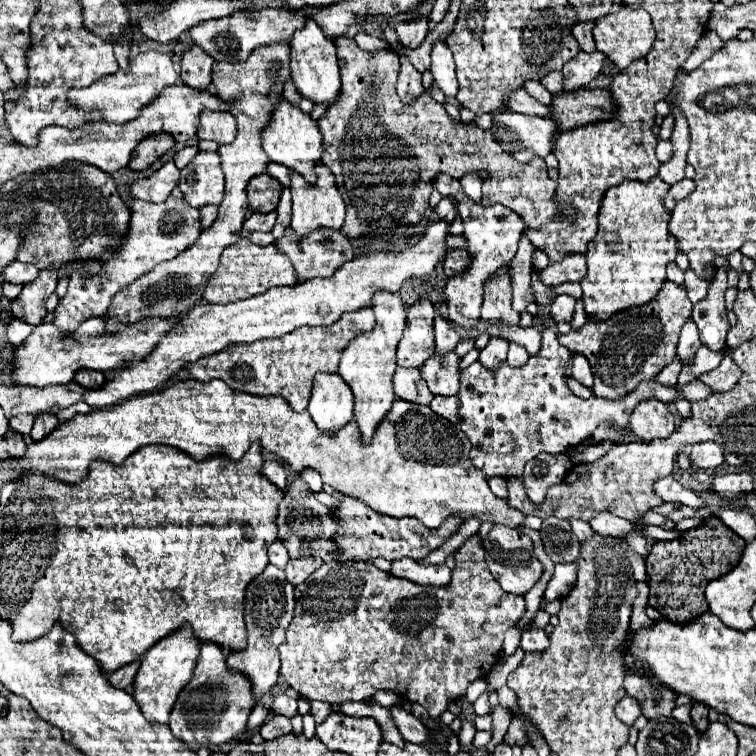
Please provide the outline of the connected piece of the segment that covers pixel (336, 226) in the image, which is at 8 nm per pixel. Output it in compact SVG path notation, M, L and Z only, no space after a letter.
M320 164L318 166L318 182L314 188L310 188L306 184L306 180L302 180L302 176L296 176L292 172L292 200L294 200L294 210L292 210L292 230L296 232L298 240L306 238L310 232L320 230L320 228L332 228L332 230L340 230L342 222L344 222L344 200L334 184L334 176L330 176L330 170Z

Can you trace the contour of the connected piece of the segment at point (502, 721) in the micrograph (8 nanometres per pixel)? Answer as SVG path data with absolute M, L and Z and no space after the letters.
M496 706L494 708L494 714L492 714L492 728L490 728L490 734L492 734L492 740L486 744L486 750L492 754L494 748L504 740L504 734L508 730L508 724L510 724L510 714L508 710L504 710L502 706Z

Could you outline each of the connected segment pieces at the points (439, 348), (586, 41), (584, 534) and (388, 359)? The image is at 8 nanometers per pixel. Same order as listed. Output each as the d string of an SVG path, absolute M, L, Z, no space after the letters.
M436 314L436 322L434 322L434 330L436 330L436 354L440 356L442 352L454 350L458 344L458 334L454 330L454 326L444 320L440 314Z
M578 22L574 26L572 34L574 34L582 52L594 52L596 50L596 44L594 44L594 38L592 38L592 28L594 28L594 22Z
M568 518L568 522L570 522L570 526L572 526L572 532L576 534L576 538L578 538L580 542L584 542L584 540L588 540L588 538L592 538L592 536L594 536L594 530L590 528L590 524L588 524L586 520Z
M392 292L374 294L372 310L376 314L374 330L364 332L362 336L350 342L350 348L346 348L346 352L342 354L338 368L338 374L354 394L354 422L360 428L362 444L370 444L378 424L384 420L384 416L392 408L392 402L396 400L392 390L392 376L396 372L396 348L406 328L406 310L400 300L400 294Z

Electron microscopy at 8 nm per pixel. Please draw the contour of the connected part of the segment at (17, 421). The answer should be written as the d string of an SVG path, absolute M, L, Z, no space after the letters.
M34 416L14 418L14 420L10 420L10 430L12 430L12 432L16 432L16 434L22 434L22 436L28 436L28 434L30 434L32 424L34 424Z

